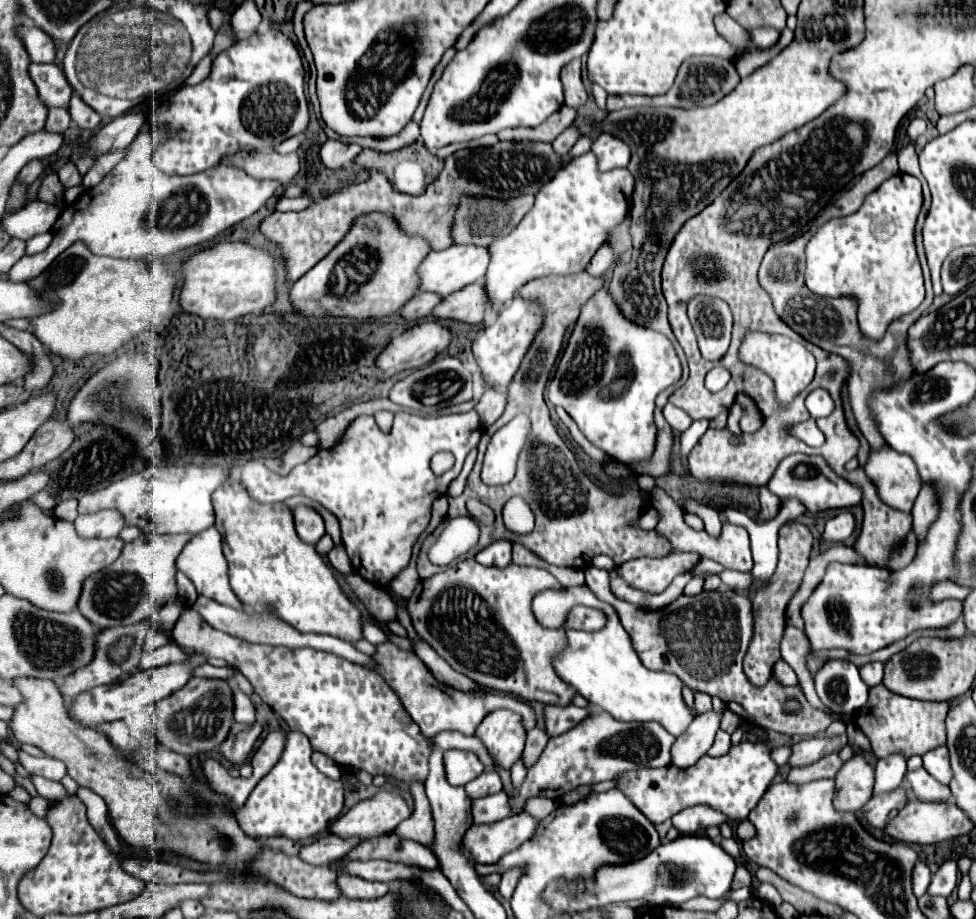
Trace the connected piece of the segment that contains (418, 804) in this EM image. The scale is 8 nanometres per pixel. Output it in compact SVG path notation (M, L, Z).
M414 782L414 784L410 784L410 790L414 796L414 812L394 832L402 838L410 838L424 846L430 846L434 840L434 820L432 820L430 808L428 808L428 798L424 794L424 786Z

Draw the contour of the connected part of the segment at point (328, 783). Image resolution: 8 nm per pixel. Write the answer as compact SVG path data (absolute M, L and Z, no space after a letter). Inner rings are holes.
M288 732L286 748L280 762L258 782L250 800L234 808L240 828L254 838L286 836L290 840L304 840L316 836L338 818L344 802L344 788L340 780L330 780L310 762L312 746L302 732Z

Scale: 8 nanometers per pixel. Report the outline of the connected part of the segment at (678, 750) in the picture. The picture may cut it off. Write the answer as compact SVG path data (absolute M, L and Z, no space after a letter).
M706 712L692 720L688 730L676 738L670 750L670 766L674 768L690 768L694 766L712 746L714 732L720 728L722 714Z

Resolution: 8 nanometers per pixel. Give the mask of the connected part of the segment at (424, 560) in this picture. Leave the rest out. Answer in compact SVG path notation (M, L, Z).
M422 548L420 556L418 556L418 574L420 574L420 578L430 578L430 576L438 574L440 570L442 570L442 568L434 566L434 564L428 560L428 554L426 554L426 550Z

